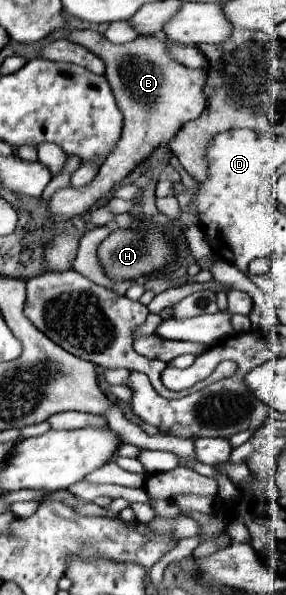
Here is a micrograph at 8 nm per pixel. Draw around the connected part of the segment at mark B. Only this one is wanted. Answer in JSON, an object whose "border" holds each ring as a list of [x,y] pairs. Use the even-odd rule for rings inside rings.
{"border":[[[85,29],[85,31],[69,31],[67,39],[73,43],[79,43],[87,47],[91,53],[95,53],[105,63],[105,79],[111,85],[111,91],[115,95],[117,107],[123,113],[123,133],[115,147],[115,151],[107,157],[107,161],[101,165],[95,179],[81,187],[81,189],[61,189],[57,191],[49,201],[49,223],[51,231],[57,231],[59,223],[65,223],[73,217],[85,215],[93,205],[105,201],[109,193],[121,185],[121,181],[137,167],[137,163],[143,163],[151,157],[151,153],[167,145],[175,139],[175,135],[181,131],[181,127],[193,119],[197,119],[205,109],[205,93],[203,87],[207,83],[207,71],[205,69],[191,69],[183,63],[175,61],[167,45],[159,41],[157,37],[139,35],[137,39],[115,45],[107,41],[101,33]]]}

